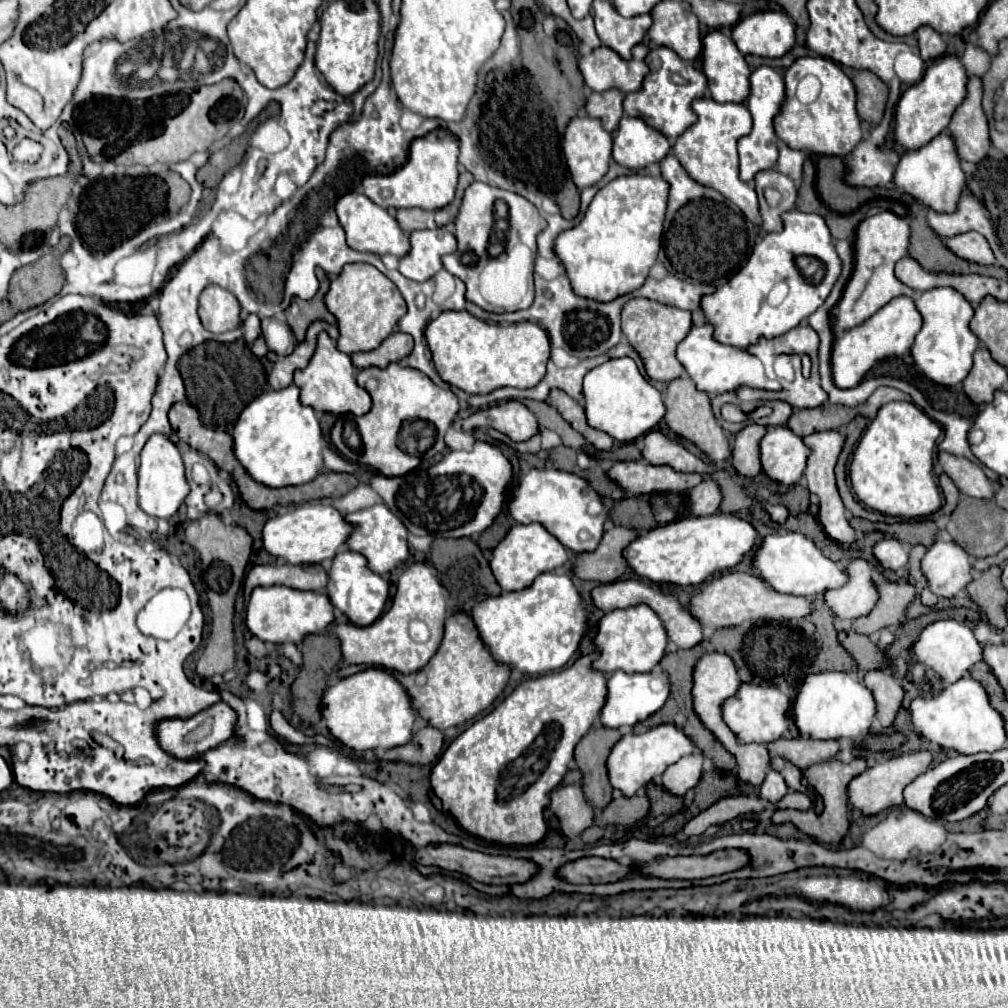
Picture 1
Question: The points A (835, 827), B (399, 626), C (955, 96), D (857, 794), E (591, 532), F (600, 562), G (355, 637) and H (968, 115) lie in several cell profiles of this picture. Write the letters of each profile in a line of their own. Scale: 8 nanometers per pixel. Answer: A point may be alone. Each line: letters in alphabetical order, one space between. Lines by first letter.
A
B G
C
D
E
F
H

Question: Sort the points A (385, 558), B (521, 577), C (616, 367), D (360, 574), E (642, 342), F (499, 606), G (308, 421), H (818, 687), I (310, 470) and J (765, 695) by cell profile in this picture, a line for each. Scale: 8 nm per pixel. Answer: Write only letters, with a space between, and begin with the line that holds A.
A
B
C
D
E
F
G I
H
J

